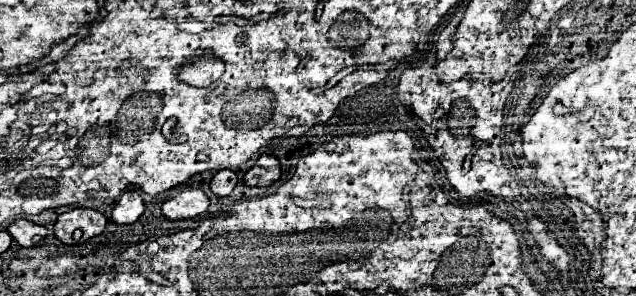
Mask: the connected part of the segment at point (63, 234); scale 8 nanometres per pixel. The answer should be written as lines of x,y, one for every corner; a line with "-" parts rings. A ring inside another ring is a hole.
70,209
62,215
58,215
58,221
54,223
54,235
66,243
74,245
72,239
74,231
82,231
82,239
88,239
88,235
100,235
106,227
106,217
96,209

